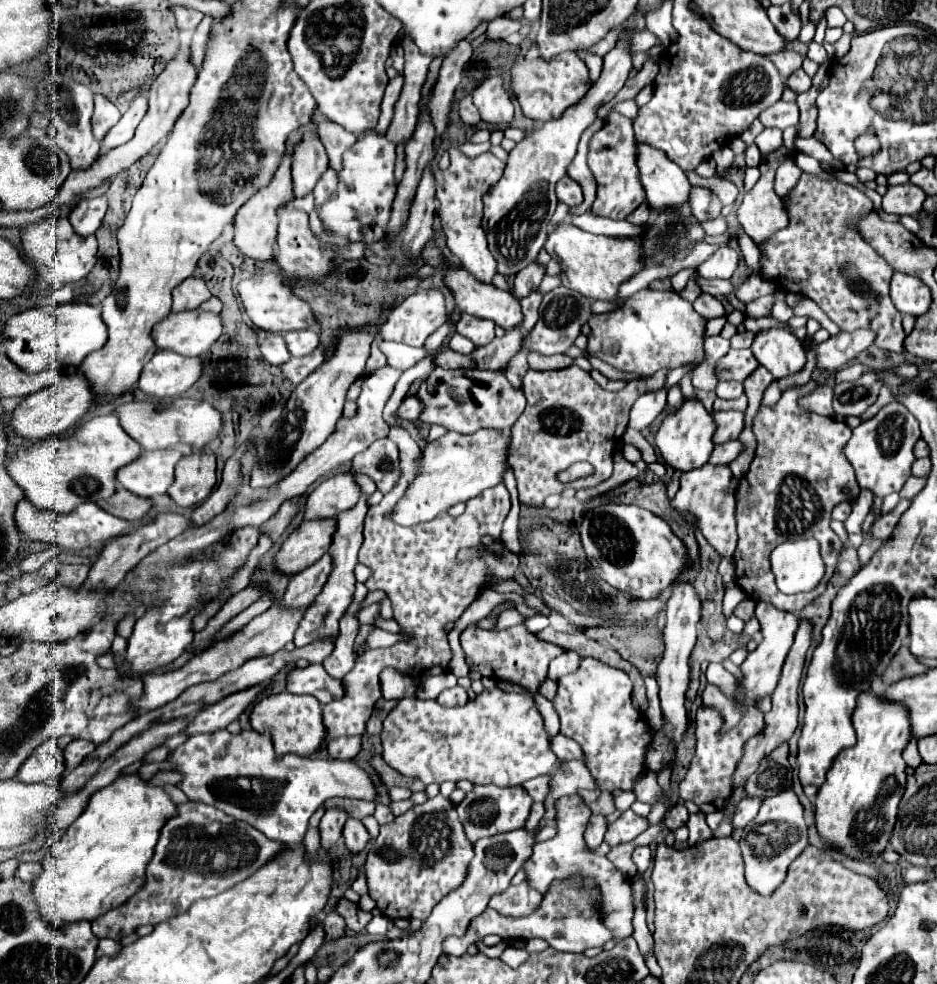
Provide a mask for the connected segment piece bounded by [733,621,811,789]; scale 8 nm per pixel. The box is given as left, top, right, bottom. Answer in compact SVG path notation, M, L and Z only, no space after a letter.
M801 621L797 633L795 633L795 643L785 659L785 665L783 665L783 673L781 673L781 679L779 679L779 685L771 697L771 711L765 713L765 727L755 735L751 737L745 747L743 747L743 755L737 763L737 771L733 775L733 789L737 789L743 781L749 779L749 775L753 775L757 769L759 769L759 763L775 749L779 747L781 743L789 741L795 727L797 727L797 687L799 687L799 679L801 679L801 671L803 671L803 663L805 663L805 653L809 649L809 643L811 643L811 625L807 621Z

